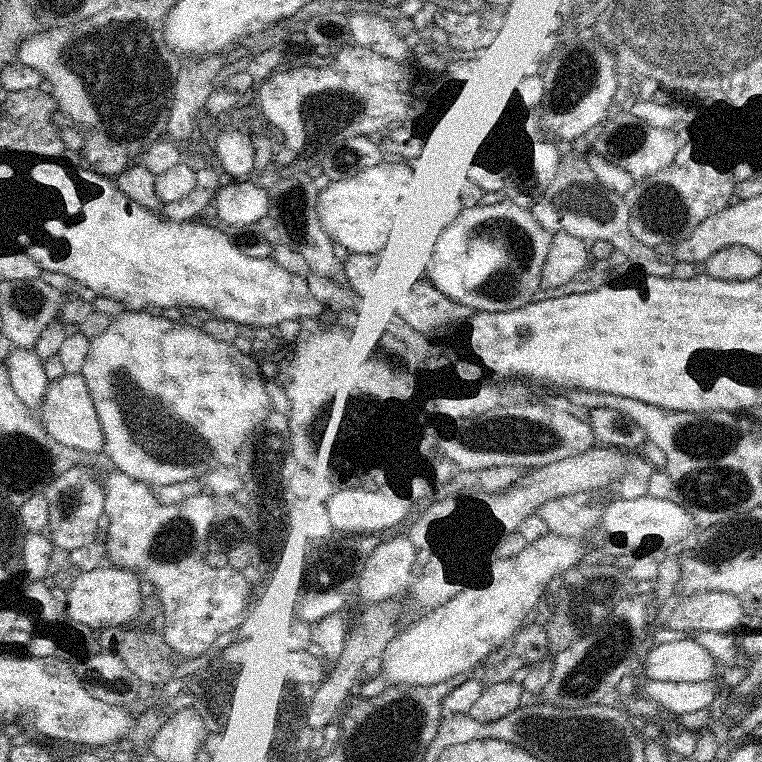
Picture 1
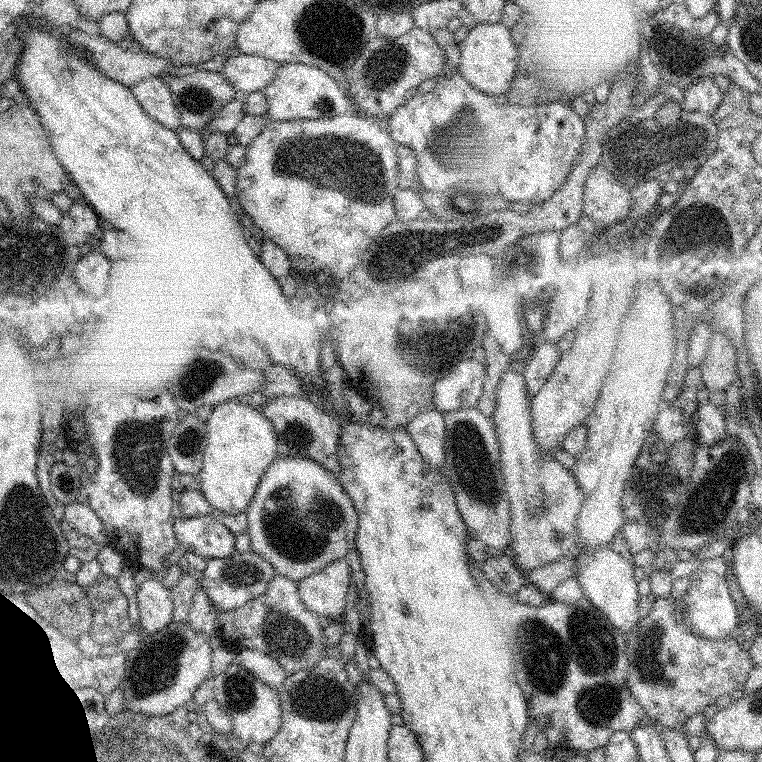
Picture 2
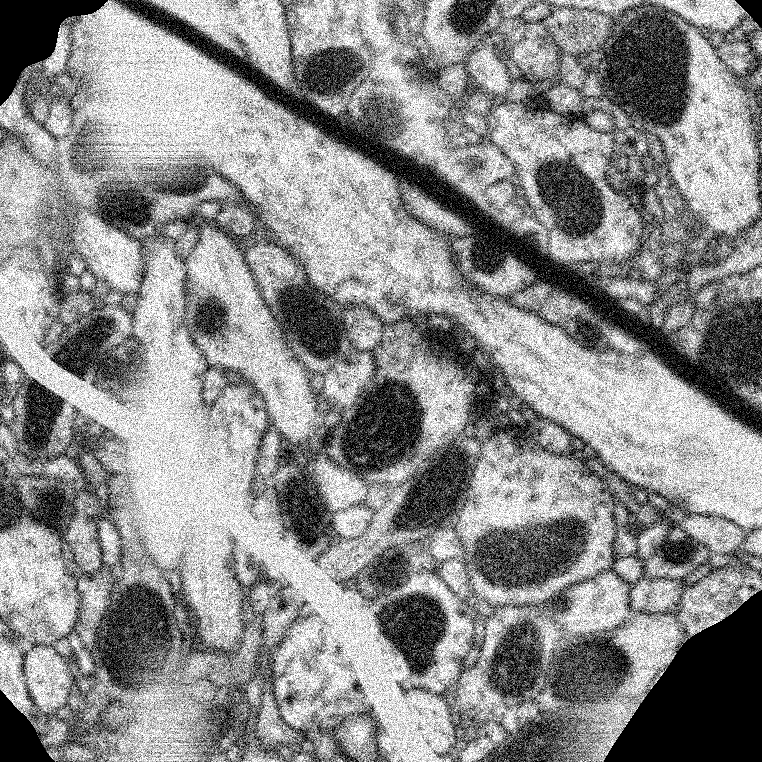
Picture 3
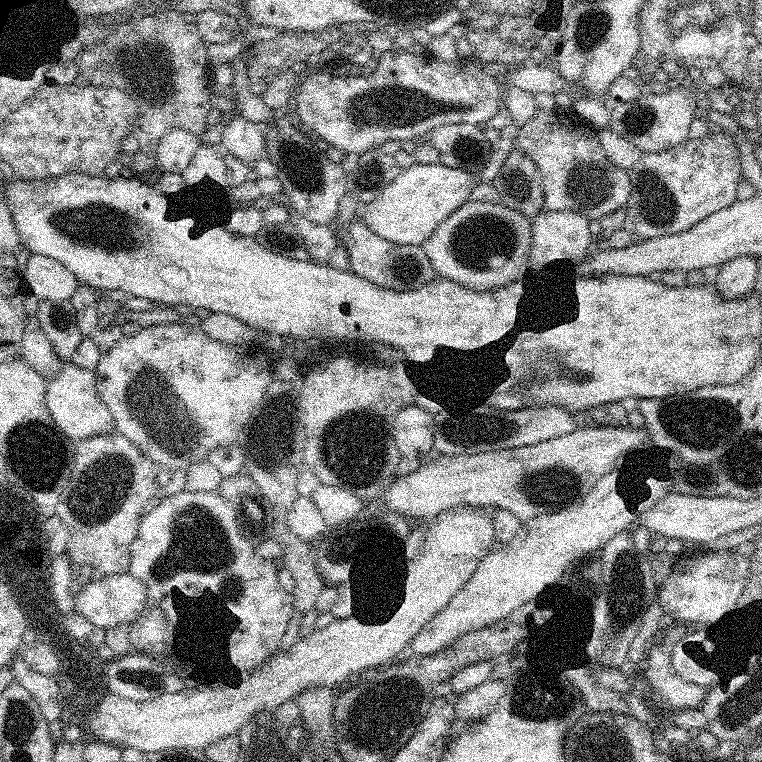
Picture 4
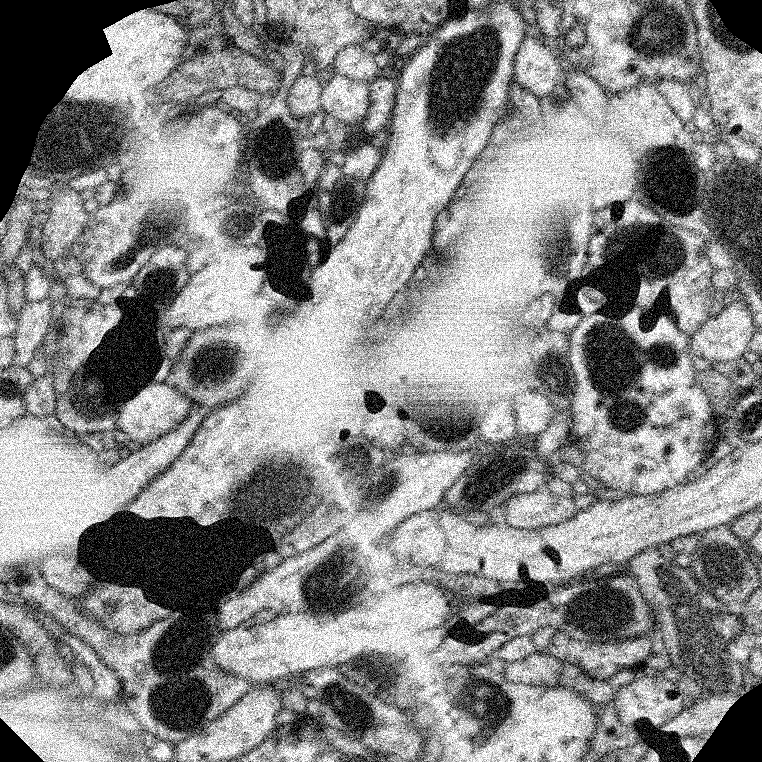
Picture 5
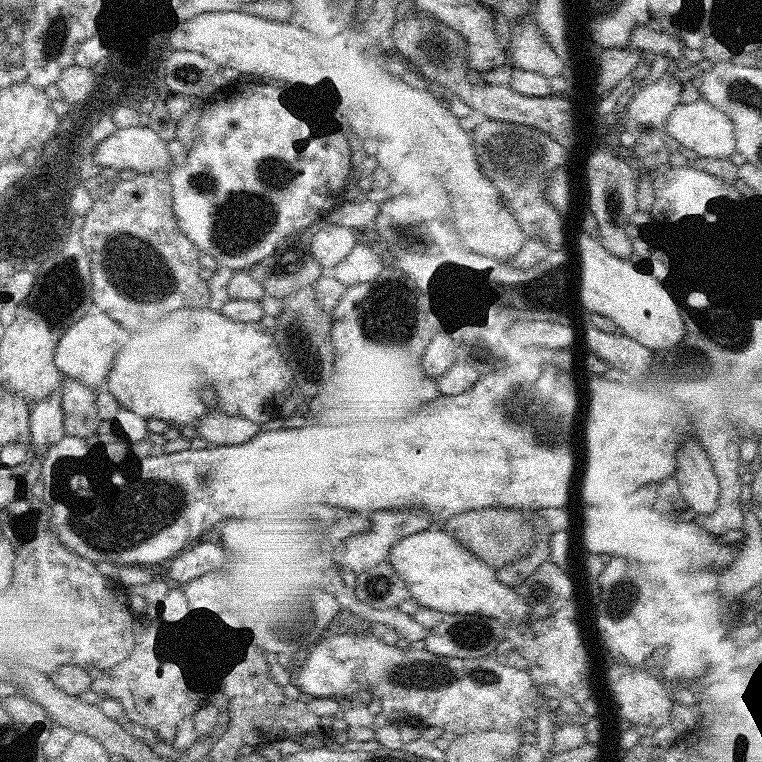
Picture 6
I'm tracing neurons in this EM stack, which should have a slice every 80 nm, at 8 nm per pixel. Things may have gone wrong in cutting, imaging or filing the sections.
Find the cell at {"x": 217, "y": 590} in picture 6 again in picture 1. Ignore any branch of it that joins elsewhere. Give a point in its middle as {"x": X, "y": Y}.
{"x": 177, "y": 183}

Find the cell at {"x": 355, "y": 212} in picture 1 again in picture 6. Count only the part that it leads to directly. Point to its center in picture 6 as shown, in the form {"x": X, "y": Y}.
{"x": 440, "y": 576}

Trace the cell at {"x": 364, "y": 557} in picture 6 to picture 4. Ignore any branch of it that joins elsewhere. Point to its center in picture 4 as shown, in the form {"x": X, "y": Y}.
{"x": 399, "y": 268}

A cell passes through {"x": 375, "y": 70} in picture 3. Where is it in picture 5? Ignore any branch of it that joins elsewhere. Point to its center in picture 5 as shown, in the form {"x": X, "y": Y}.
{"x": 41, "y": 399}

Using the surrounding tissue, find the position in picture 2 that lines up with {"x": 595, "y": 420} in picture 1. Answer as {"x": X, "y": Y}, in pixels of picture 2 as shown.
{"x": 489, "y": 555}

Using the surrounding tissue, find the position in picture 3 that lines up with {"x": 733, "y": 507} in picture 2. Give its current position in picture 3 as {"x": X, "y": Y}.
{"x": 20, "y": 414}

